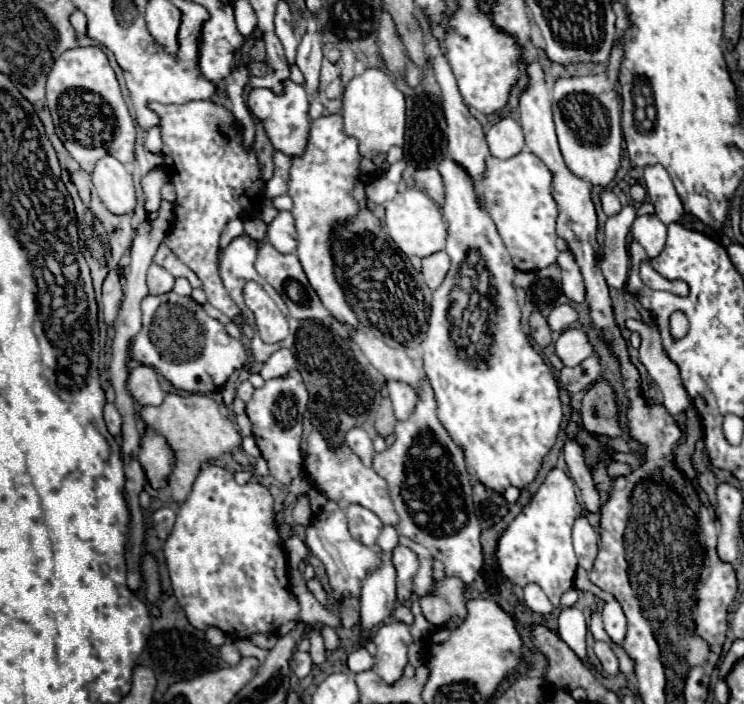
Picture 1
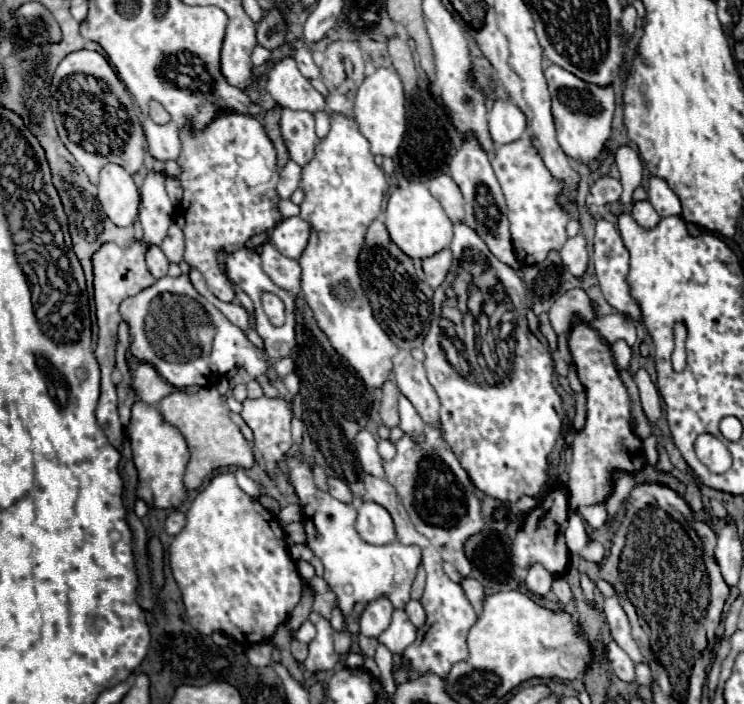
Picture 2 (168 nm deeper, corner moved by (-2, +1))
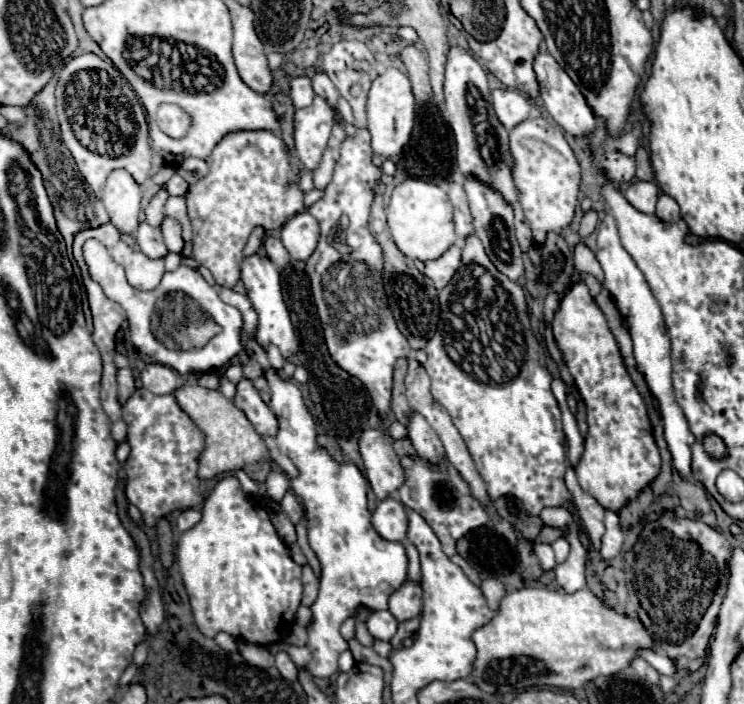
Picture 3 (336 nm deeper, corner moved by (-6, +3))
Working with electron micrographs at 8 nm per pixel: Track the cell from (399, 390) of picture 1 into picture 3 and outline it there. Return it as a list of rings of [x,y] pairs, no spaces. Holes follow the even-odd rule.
[[[411,410],[411,420],[407,424],[407,432],[409,432],[409,440],[413,442],[413,446],[421,458],[439,462],[445,456],[441,440],[435,436],[435,432],[427,424],[427,420],[423,420],[423,416],[419,416],[419,412],[415,412],[415,410]]]

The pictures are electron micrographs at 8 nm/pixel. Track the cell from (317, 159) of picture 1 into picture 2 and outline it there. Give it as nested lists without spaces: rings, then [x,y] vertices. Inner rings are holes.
[[[331,114],[331,132],[323,138],[315,150],[315,158],[303,166],[301,188],[305,190],[305,200],[301,202],[301,218],[311,224],[311,242],[301,254],[301,290],[307,304],[313,310],[313,316],[319,328],[327,334],[331,346],[337,354],[363,378],[363,382],[371,388],[381,388],[389,378],[391,360],[397,354],[397,346],[391,342],[387,332],[373,318],[373,310],[365,292],[361,288],[359,276],[359,252],[365,242],[367,226],[381,214],[383,194],[387,190],[387,180],[383,170],[373,162],[373,154],[369,152],[369,142],[363,134],[359,134],[359,126],[355,120],[349,120],[341,114]]]

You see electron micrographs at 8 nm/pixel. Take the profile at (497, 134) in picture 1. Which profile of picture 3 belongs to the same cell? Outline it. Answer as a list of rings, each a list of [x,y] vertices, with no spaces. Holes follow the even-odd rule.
[[[495,90],[493,92],[493,108],[499,122],[511,130],[515,124],[521,124],[531,114],[531,102],[515,92],[515,90]]]

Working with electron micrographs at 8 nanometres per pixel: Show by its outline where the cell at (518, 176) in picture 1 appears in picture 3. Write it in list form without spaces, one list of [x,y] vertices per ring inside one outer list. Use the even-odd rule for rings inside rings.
[[[533,116],[515,126],[509,134],[509,148],[515,160],[511,174],[519,192],[519,204],[531,226],[533,242],[543,246],[549,232],[559,234],[573,222],[579,202],[581,168],[563,132],[543,116]]]

